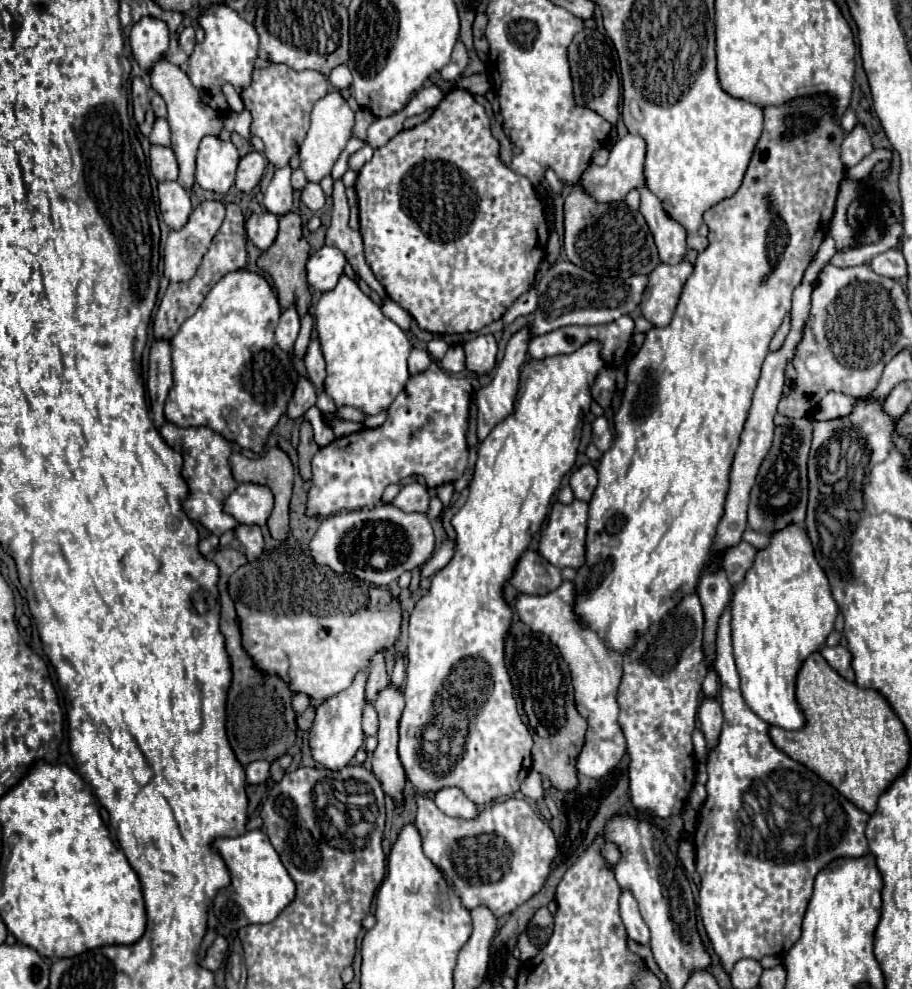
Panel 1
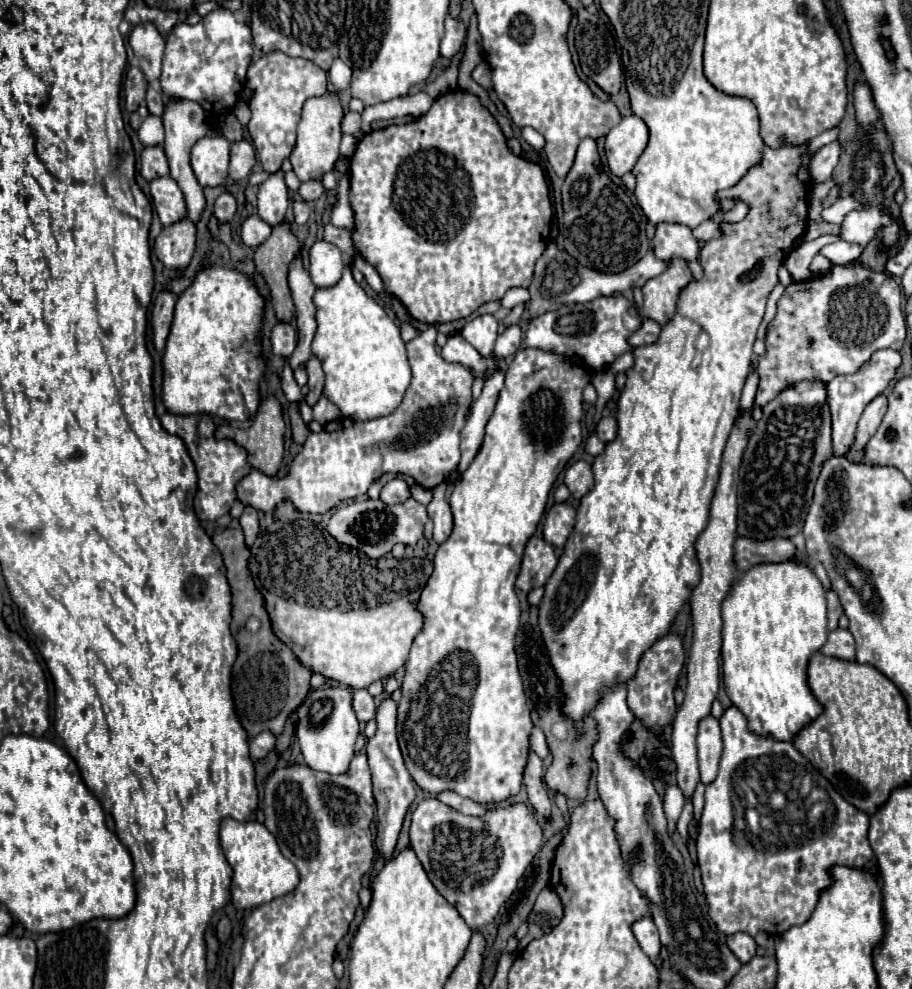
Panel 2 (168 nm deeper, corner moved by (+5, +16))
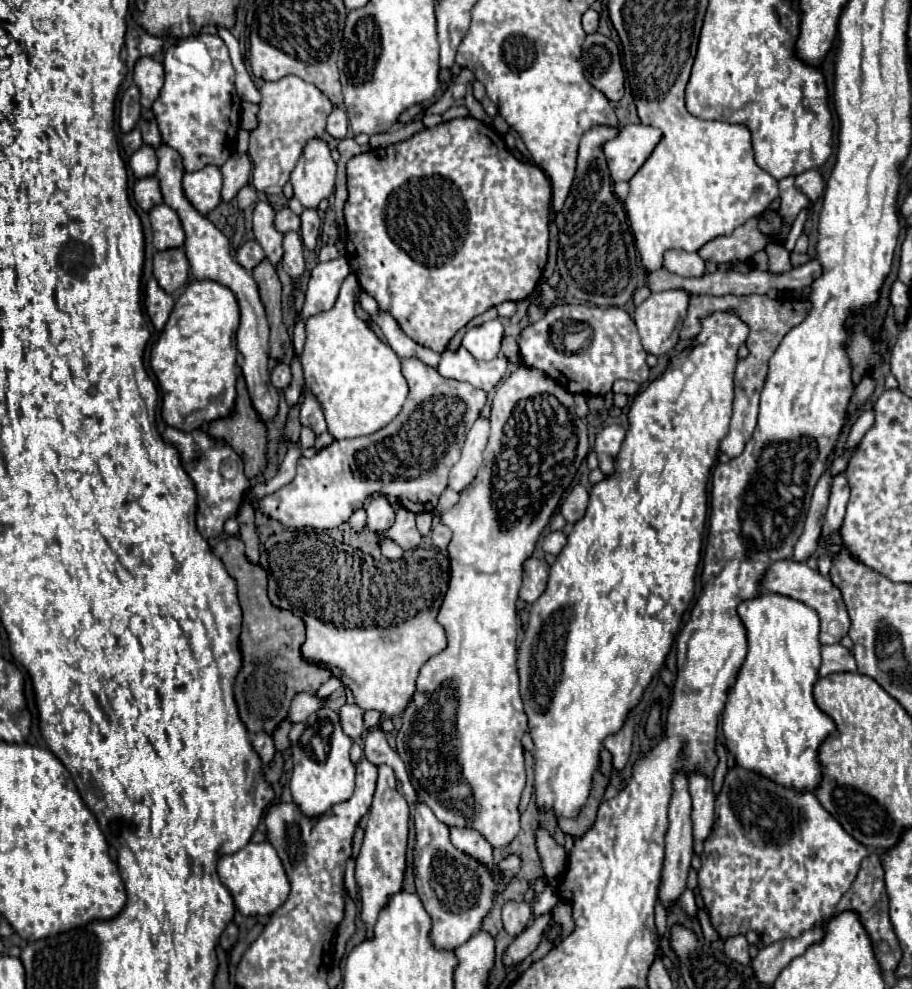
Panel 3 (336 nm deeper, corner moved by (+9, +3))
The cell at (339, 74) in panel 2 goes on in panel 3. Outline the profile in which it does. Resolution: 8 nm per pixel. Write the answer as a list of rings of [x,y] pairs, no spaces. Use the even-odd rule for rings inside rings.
[[[342,107],[332,109],[332,113],[328,115],[326,131],[334,139],[344,139],[346,137],[346,133],[348,133],[348,115],[346,115],[346,111]]]

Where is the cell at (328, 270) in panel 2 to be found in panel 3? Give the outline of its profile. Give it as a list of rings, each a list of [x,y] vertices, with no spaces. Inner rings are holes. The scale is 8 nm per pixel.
[[[338,257],[338,259],[326,261],[326,263],[318,263],[312,269],[308,289],[306,289],[304,307],[300,311],[300,321],[294,327],[294,351],[296,351],[296,355],[300,355],[302,349],[304,349],[306,319],[332,309],[332,305],[338,299],[340,285],[342,285],[344,277],[348,277],[348,273],[352,273],[352,269],[350,269],[346,257]]]

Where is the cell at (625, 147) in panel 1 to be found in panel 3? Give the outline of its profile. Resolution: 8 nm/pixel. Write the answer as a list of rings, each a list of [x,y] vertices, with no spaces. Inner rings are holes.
[[[624,125],[616,139],[604,145],[604,155],[612,179],[630,181],[634,173],[644,165],[654,147],[660,143],[662,133],[656,127],[648,125]]]

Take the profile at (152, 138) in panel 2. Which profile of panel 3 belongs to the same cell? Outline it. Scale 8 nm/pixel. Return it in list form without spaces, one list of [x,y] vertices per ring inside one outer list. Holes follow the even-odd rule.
[[[142,145],[128,161],[136,179],[152,177],[156,173],[156,151],[148,145]]]

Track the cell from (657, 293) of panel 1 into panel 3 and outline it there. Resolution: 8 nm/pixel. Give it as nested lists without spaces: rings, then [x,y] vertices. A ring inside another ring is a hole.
[[[670,289],[652,293],[634,311],[640,343],[646,353],[664,355],[679,341],[679,331],[688,309],[688,293]]]

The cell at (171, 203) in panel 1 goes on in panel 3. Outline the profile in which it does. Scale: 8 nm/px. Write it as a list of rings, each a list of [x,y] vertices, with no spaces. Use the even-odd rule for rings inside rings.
[[[156,205],[150,211],[150,223],[152,223],[152,231],[154,231],[154,247],[158,251],[164,249],[174,249],[174,247],[182,247],[184,245],[184,231],[180,225],[180,219],[176,215],[176,211],[172,211],[168,205]]]

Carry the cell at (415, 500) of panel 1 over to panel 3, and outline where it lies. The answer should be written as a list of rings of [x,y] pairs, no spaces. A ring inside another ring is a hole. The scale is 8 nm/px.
[[[376,497],[372,499],[368,505],[366,505],[366,515],[368,515],[368,521],[366,521],[366,527],[370,533],[378,535],[378,533],[384,533],[392,527],[392,521],[394,521],[394,511],[390,507],[390,503],[384,499],[384,497]]]

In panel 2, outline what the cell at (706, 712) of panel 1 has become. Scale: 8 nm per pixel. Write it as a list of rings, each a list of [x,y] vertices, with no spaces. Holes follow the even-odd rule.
[[[708,714],[698,724],[698,764],[700,764],[700,780],[704,784],[712,782],[718,774],[718,762],[722,754],[722,738],[718,720]]]

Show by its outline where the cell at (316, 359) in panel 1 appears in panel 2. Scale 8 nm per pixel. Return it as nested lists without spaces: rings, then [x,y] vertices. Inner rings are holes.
[[[312,356],[310,362],[306,364],[306,372],[308,372],[308,388],[310,388],[306,400],[310,406],[314,406],[322,394],[322,388],[324,388],[324,370],[316,356]]]

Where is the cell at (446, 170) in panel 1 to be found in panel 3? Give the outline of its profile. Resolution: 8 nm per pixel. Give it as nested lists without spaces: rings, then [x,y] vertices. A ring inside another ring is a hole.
[[[474,117],[452,119],[448,123],[440,123],[432,129],[424,129],[410,137],[408,141],[390,145],[386,149],[370,149],[360,153],[348,161],[348,201],[344,205],[346,217],[346,259],[358,277],[360,287],[378,301],[378,307],[390,313],[400,329],[418,345],[424,345],[436,353],[444,353],[448,341],[460,331],[470,319],[482,315],[486,309],[496,307],[504,301],[522,301],[526,299],[538,285],[542,271],[548,259],[548,213],[550,213],[550,199],[552,199],[552,185],[546,173],[532,165],[518,161],[504,145],[500,135],[480,123]]]

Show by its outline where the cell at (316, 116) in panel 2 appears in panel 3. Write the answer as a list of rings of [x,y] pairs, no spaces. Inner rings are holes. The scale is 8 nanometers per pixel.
[[[314,139],[306,145],[290,183],[294,185],[294,197],[306,209],[318,209],[322,199],[334,193],[336,163],[330,157],[330,149],[322,139]]]

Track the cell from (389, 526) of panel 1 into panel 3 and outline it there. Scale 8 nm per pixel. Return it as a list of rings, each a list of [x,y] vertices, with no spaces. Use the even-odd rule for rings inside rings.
[[[404,507],[396,513],[396,523],[394,523],[392,529],[388,529],[386,535],[392,537],[404,551],[416,549],[418,543],[420,543],[420,539],[422,539],[422,535],[416,529],[414,515],[408,509],[404,509]]]

